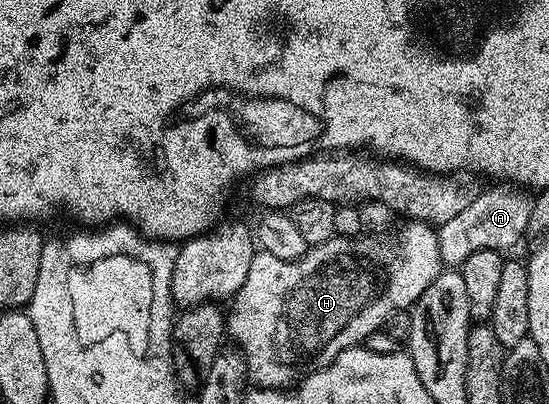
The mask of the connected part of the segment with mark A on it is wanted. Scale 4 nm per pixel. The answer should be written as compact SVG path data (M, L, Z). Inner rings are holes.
M513 186L493 187L497 188L476 193L466 212L453 218L451 224L442 224L438 227L437 241L441 261L446 267L462 267L471 254L479 251L507 252L507 249L513 247L528 233L533 201L530 193Z

